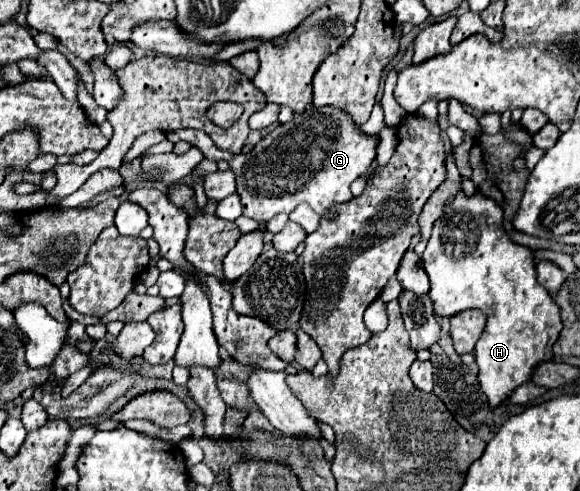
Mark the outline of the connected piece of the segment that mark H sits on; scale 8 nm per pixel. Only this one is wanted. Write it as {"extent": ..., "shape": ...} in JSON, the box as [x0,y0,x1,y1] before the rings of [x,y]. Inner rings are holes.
{"extent":[421,192,561,406],"shape":[[[457,192],[443,208],[443,216],[433,224],[433,234],[427,242],[427,248],[421,256],[423,268],[431,280],[429,296],[433,300],[435,314],[453,316],[467,308],[477,308],[487,316],[485,330],[477,342],[477,364],[479,364],[479,384],[489,398],[491,406],[501,404],[519,384],[527,382],[531,370],[545,360],[553,358],[553,344],[561,332],[561,316],[559,306],[537,282],[535,276],[535,258],[527,246],[515,244],[507,230],[503,228],[503,210],[501,206],[481,194],[475,192],[467,196],[465,192]]]}

